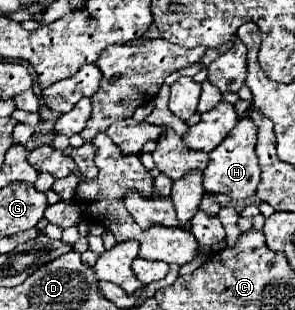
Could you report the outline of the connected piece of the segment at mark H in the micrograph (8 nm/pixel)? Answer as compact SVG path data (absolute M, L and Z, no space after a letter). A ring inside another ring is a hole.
M248 113L240 115L236 127L234 127L234 129L228 133L228 137L210 153L210 161L208 161L206 171L204 171L204 189L206 189L206 193L224 193L224 195L228 195L230 199L246 199L246 197L252 197L252 195L256 193L256 187L258 187L258 183L260 183L260 165L258 165L258 155L256 155L256 151L254 151L254 147L256 147L256 133L258 133L258 131L256 131L256 127L254 127L250 115L248 115Z

